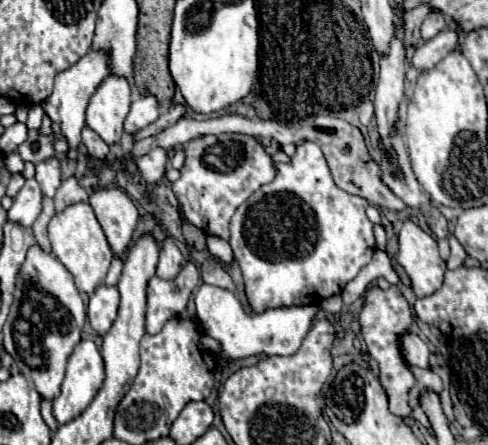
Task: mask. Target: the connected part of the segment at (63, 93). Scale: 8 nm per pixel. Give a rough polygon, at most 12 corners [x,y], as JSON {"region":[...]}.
{"region":[[87,52],[55,76],[41,104],[77,160],[91,96],[109,76],[107,56]]}

